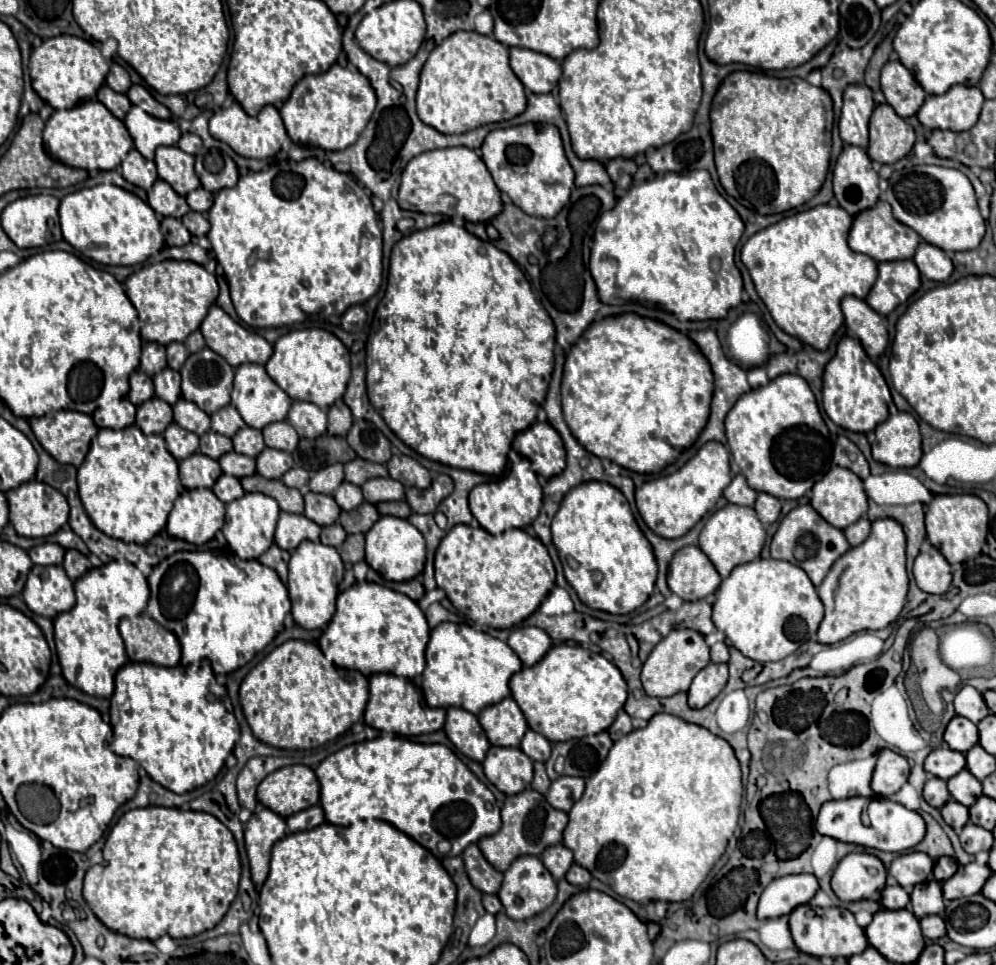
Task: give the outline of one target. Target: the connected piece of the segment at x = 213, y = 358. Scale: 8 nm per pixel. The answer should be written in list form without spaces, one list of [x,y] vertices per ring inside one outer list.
[[[209,347],[187,357],[181,367],[181,391],[187,401],[203,407],[209,415],[229,405],[233,389],[233,367]]]

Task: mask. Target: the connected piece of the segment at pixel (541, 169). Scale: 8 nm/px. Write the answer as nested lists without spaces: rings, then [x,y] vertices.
[[[525,123],[509,129],[493,129],[483,141],[481,157],[499,191],[507,193],[527,215],[551,219],[569,201],[575,171],[565,157],[563,141],[555,125]]]

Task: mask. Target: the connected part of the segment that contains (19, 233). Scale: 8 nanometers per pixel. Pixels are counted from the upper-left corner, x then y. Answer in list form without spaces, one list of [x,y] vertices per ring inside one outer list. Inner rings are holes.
[[[35,195],[35,197],[19,197],[17,201],[9,203],[1,213],[1,225],[7,237],[19,247],[19,249],[33,249],[43,247],[49,243],[55,243],[61,239],[61,227],[59,227],[59,199],[53,195]]]

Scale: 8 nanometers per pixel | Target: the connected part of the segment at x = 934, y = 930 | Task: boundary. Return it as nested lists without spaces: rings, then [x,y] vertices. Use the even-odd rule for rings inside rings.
[[[927,915],[919,923],[921,923],[921,931],[923,931],[925,939],[935,941],[945,935],[945,921],[939,915]]]

